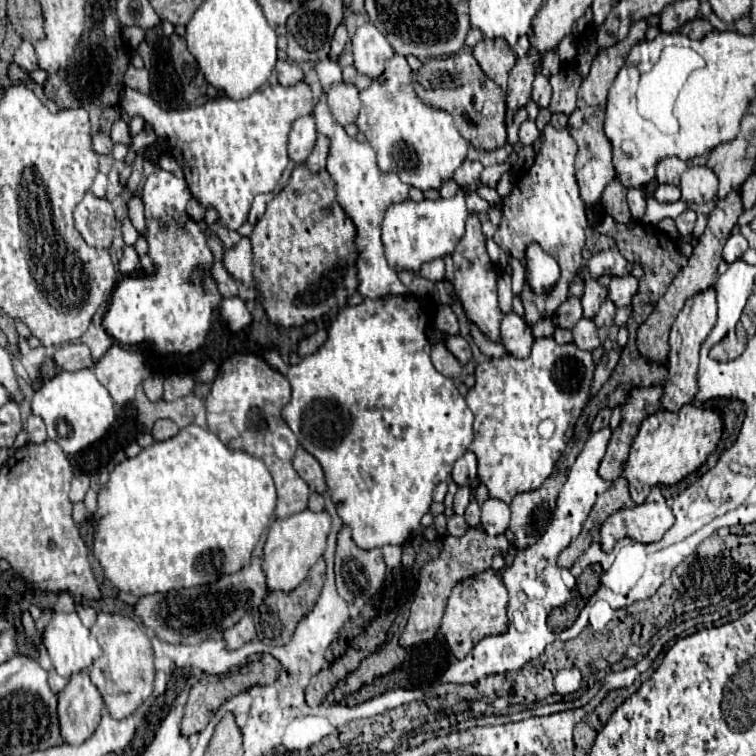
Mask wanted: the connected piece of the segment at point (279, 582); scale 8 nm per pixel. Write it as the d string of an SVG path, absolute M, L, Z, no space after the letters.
M305 509L291 517L277 519L271 525L263 547L263 569L265 569L267 589L283 593L293 591L307 577L313 563L323 555L329 529L331 529L331 515L327 511L313 513Z

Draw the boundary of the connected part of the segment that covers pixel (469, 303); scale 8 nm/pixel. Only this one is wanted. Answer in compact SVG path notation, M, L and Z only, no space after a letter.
M469 215L467 219L467 231L457 243L457 249L453 253L455 261L455 279L453 287L455 293L463 305L463 311L471 323L479 327L479 331L489 339L489 341L499 341L499 325L503 319L503 313L497 303L497 269L491 263L487 251L485 251L485 237L481 233L481 223L477 215Z

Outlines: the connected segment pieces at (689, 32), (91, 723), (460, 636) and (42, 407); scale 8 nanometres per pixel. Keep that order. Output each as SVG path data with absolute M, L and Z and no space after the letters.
M699 17L699 19L689 21L681 31L683 31L689 39L701 39L701 37L705 37L711 29L713 29L713 27L711 27L711 23L709 23L707 19Z
M75 673L65 685L65 689L57 693L57 697L63 741L69 745L85 743L95 731L103 707L101 693L89 681L89 673Z
M487 569L475 577L469 577L455 585L449 595L445 615L441 619L441 633L451 649L451 653L461 659L465 657L483 637L501 635L507 629L507 589L493 569Z
M93 369L57 373L33 395L31 407L33 415L39 415L45 421L49 439L57 441L67 455L73 455L89 447L91 443L99 441L109 431L117 417L111 395L97 381Z

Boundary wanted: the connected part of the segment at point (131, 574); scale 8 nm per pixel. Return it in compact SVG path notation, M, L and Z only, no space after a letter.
M189 425L185 429L181 429L175 437L161 441L161 443L153 443L151 447L141 449L141 453L137 457L125 459L123 463L119 463L111 475L109 475L109 483L105 487L101 487L99 491L99 513L101 515L95 523L97 531L95 531L95 539L93 539L93 553L99 559L105 577L123 593L133 593L137 597L143 595L151 595L151 593L169 593L173 589L183 589L183 587L195 587L195 585L207 585L217 581L221 575L229 575L229 573L237 573L239 569L243 569L245 565L249 565L251 561L251 553L253 547L257 545L263 529L269 523L271 513L275 511L275 485L273 479L267 471L267 467L263 465L261 459L245 453L243 449L229 449L215 433L201 429L199 425Z

